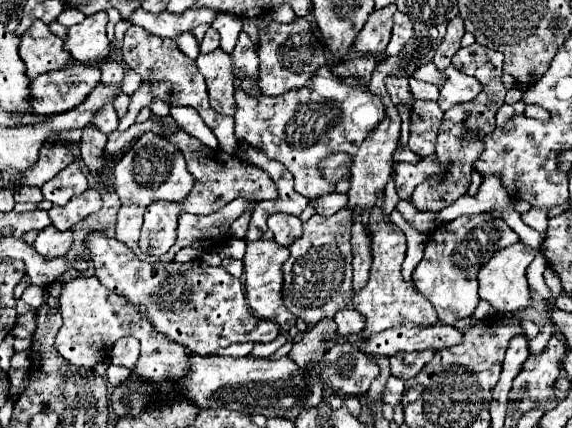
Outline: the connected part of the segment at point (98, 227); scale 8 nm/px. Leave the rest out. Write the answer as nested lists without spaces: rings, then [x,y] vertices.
[[[106,189],[104,195],[102,195],[102,209],[98,213],[92,213],[88,215],[84,221],[80,221],[78,225],[72,227],[74,231],[74,247],[72,251],[80,251],[82,253],[82,247],[80,243],[84,241],[84,237],[90,233],[90,231],[106,231],[110,233],[110,237],[114,237],[114,225],[116,225],[116,213],[118,213],[118,207],[120,207],[120,199],[118,199],[118,193],[114,189]]]

